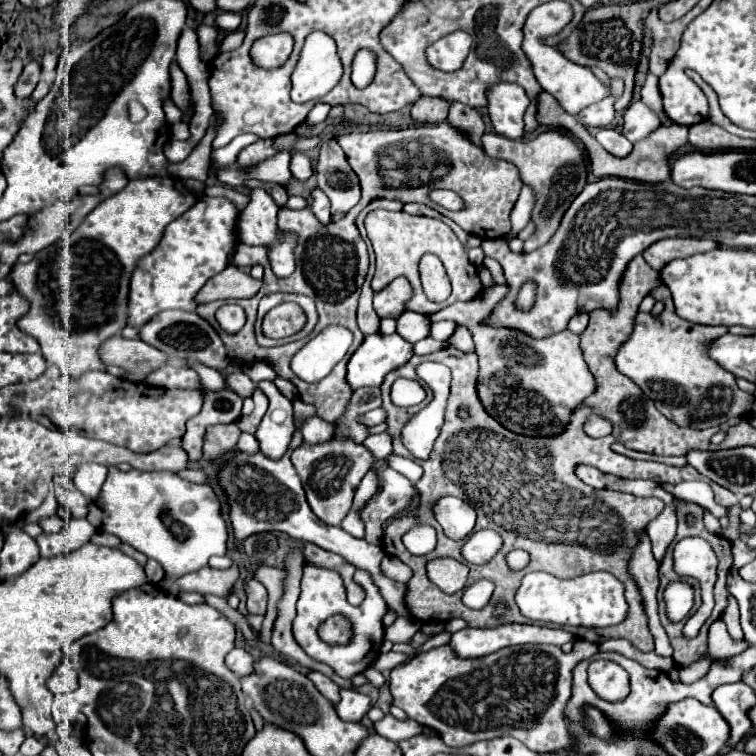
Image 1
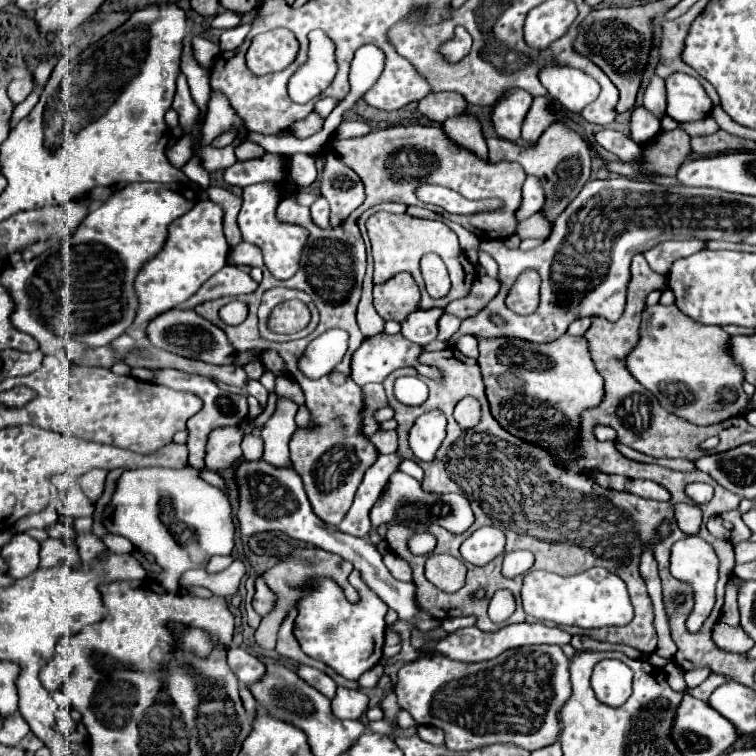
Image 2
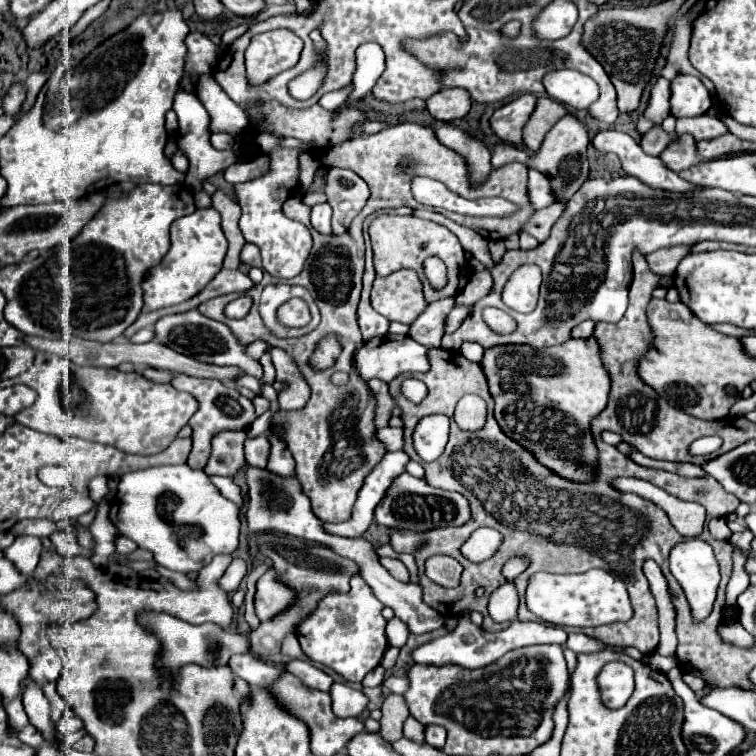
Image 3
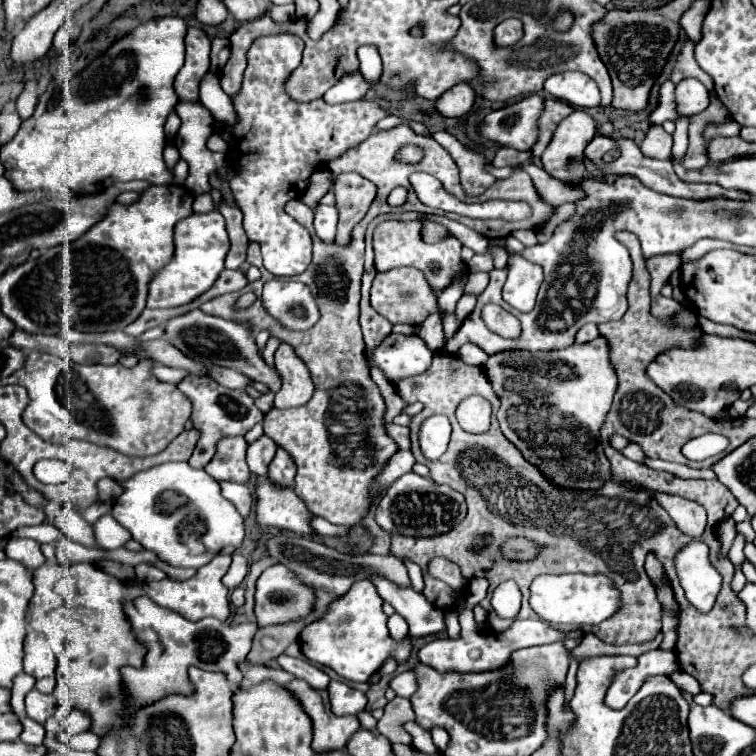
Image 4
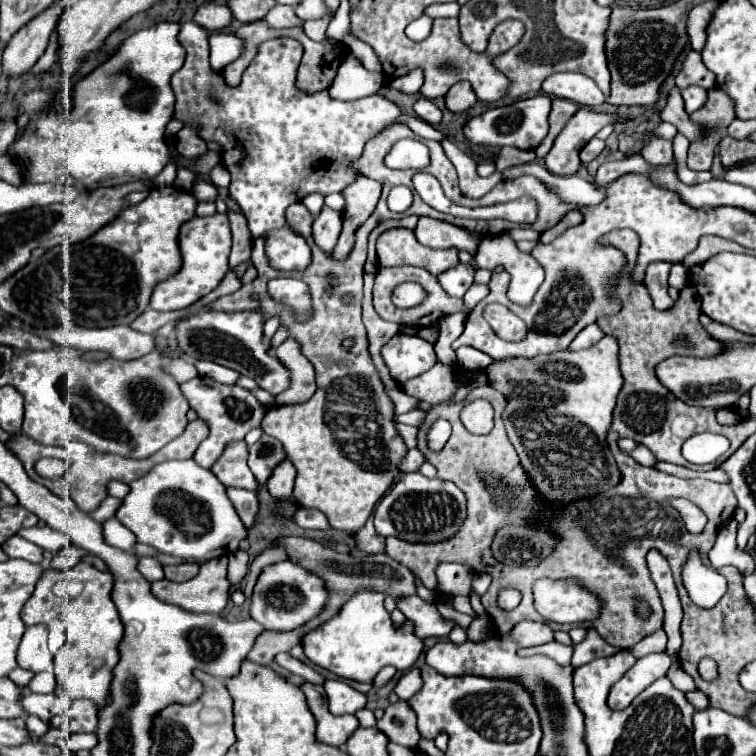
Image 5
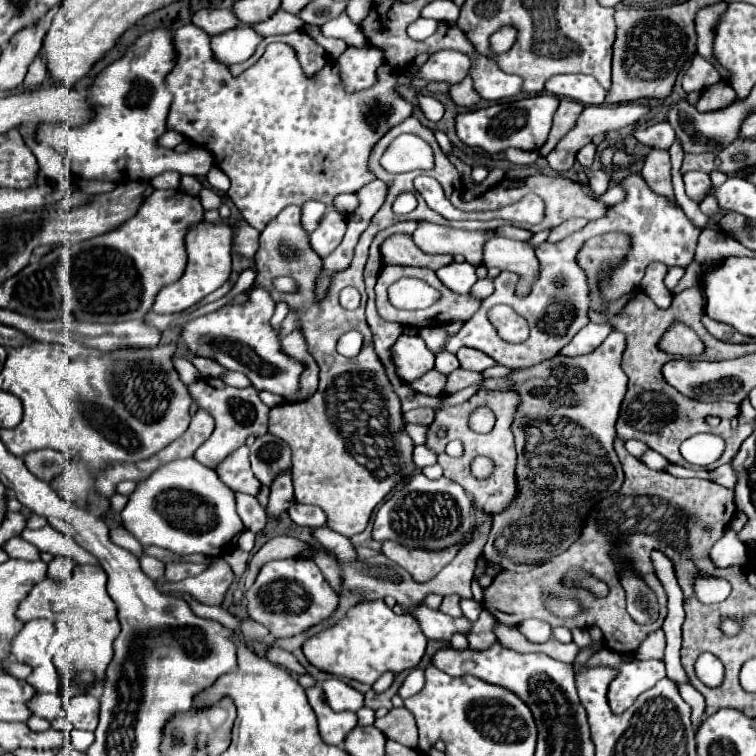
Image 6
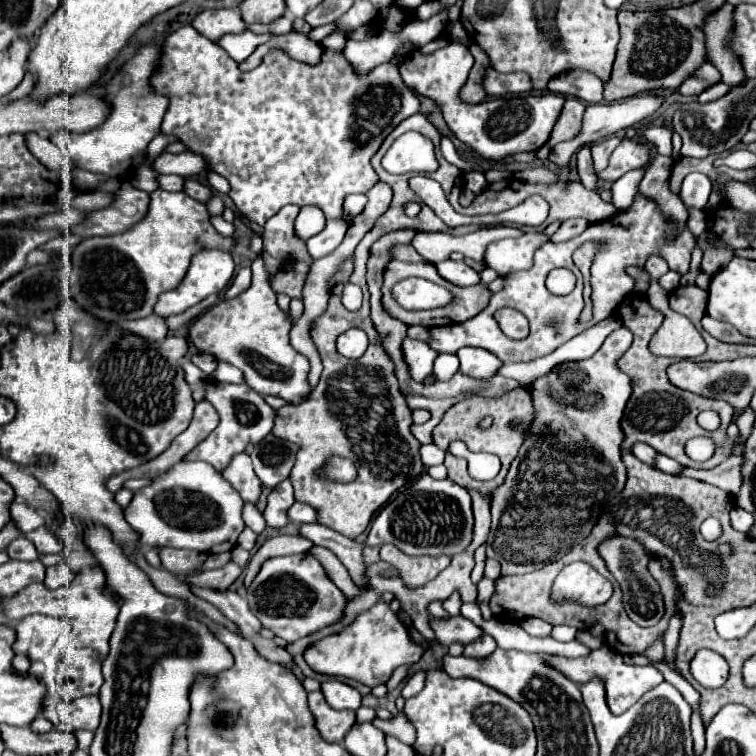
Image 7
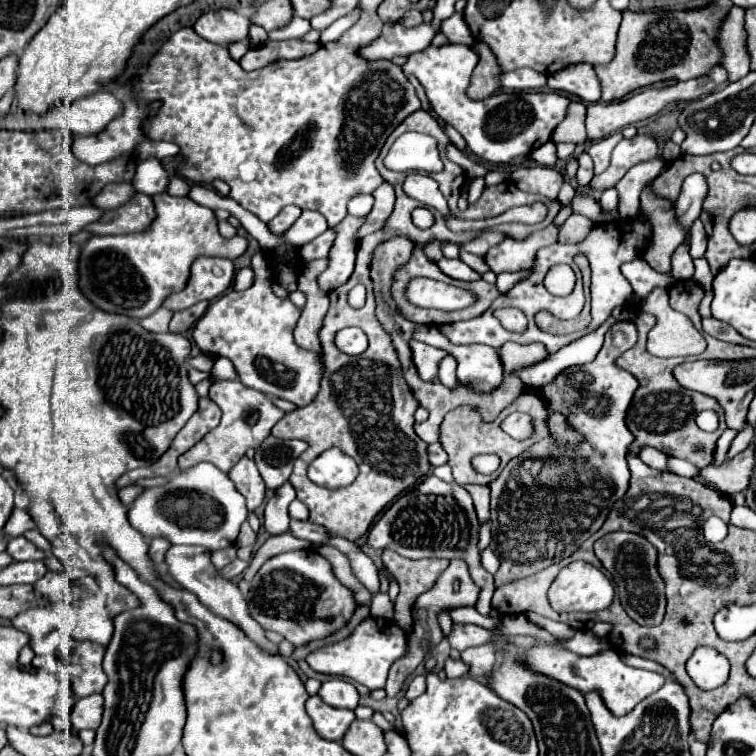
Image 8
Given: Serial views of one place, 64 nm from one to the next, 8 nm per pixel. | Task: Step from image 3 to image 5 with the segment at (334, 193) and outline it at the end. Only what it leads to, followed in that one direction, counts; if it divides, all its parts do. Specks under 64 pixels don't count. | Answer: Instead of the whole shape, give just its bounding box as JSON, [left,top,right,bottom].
[332,176,382,260]

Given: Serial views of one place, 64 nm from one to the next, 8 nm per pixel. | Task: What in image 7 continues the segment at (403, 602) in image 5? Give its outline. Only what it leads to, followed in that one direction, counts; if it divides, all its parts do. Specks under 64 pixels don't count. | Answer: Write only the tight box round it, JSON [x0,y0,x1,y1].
[432,616,484,646]

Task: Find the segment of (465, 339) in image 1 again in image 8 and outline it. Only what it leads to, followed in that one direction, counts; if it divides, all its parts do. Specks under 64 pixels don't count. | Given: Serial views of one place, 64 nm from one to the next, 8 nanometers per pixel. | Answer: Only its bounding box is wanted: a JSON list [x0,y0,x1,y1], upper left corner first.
[445,344,504,392]

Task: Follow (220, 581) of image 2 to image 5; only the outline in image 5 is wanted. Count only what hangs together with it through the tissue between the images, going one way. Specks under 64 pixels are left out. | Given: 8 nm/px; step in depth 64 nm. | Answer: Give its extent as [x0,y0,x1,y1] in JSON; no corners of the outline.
[228,550,248,584]

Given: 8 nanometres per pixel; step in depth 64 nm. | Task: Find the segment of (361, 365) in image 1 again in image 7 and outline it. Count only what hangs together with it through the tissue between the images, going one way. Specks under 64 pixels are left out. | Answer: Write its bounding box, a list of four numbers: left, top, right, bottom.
[402,338,440,382]

